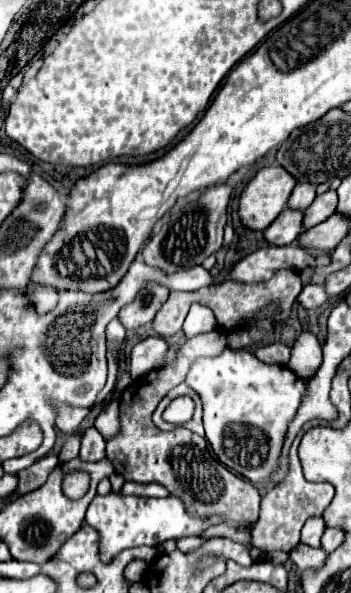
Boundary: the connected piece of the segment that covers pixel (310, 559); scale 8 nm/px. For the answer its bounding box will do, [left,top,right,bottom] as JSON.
[289,542,327,570]

